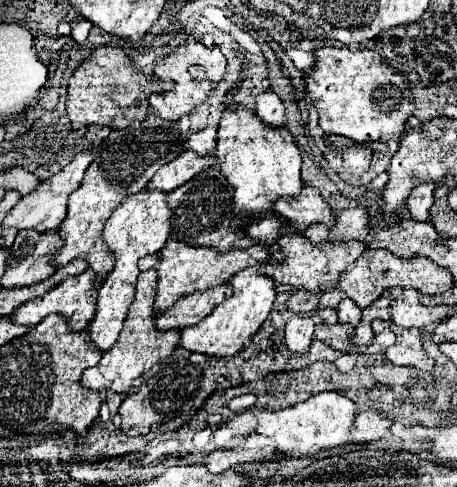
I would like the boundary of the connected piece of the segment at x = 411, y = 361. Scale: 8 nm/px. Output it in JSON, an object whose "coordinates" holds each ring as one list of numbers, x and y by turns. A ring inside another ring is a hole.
{"coordinates":[[372,321,372,331,380,329,392,329,396,335,396,343,386,349,386,359,392,361,394,365,404,365,404,367,418,367,424,371,430,371,434,367,434,361,422,351,420,343,420,331,418,329,402,329,394,321]]}

